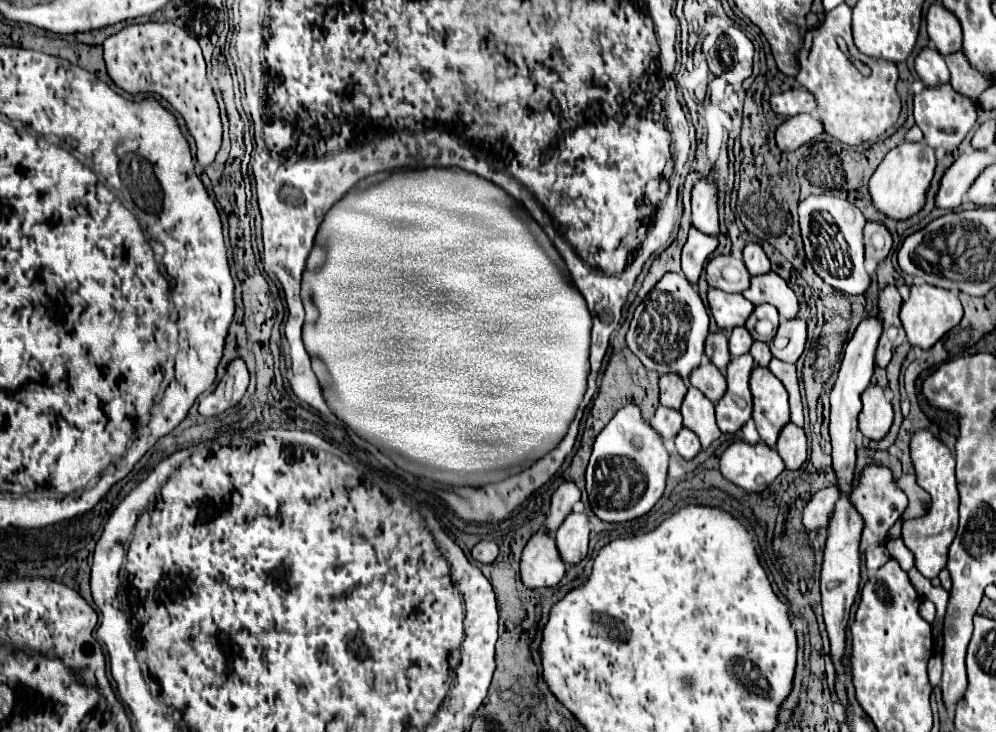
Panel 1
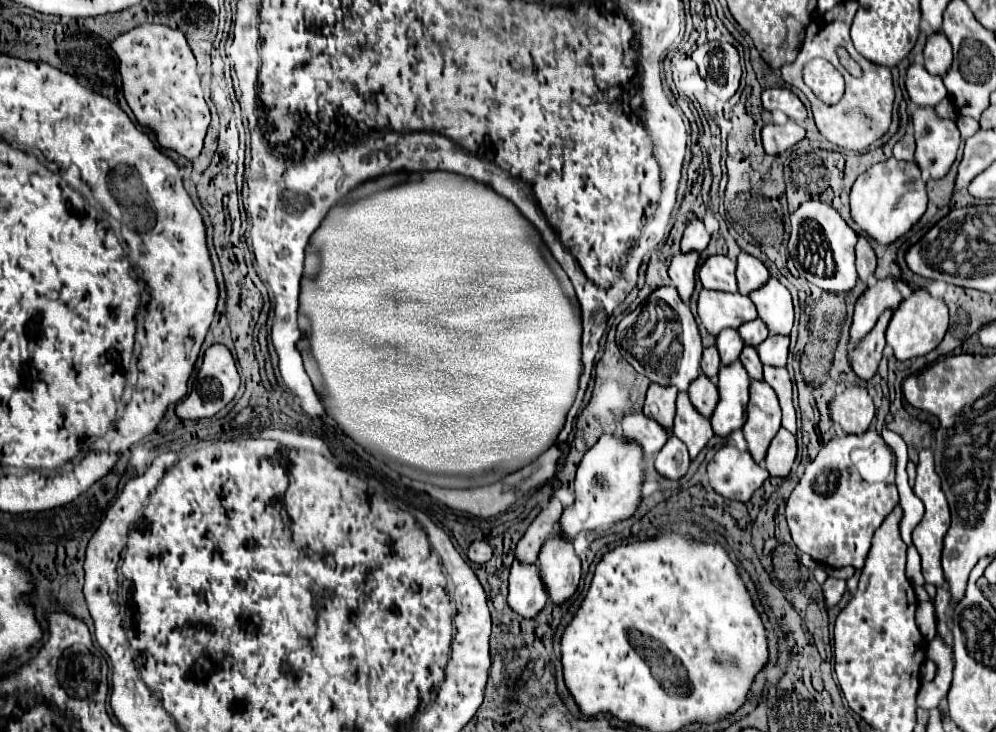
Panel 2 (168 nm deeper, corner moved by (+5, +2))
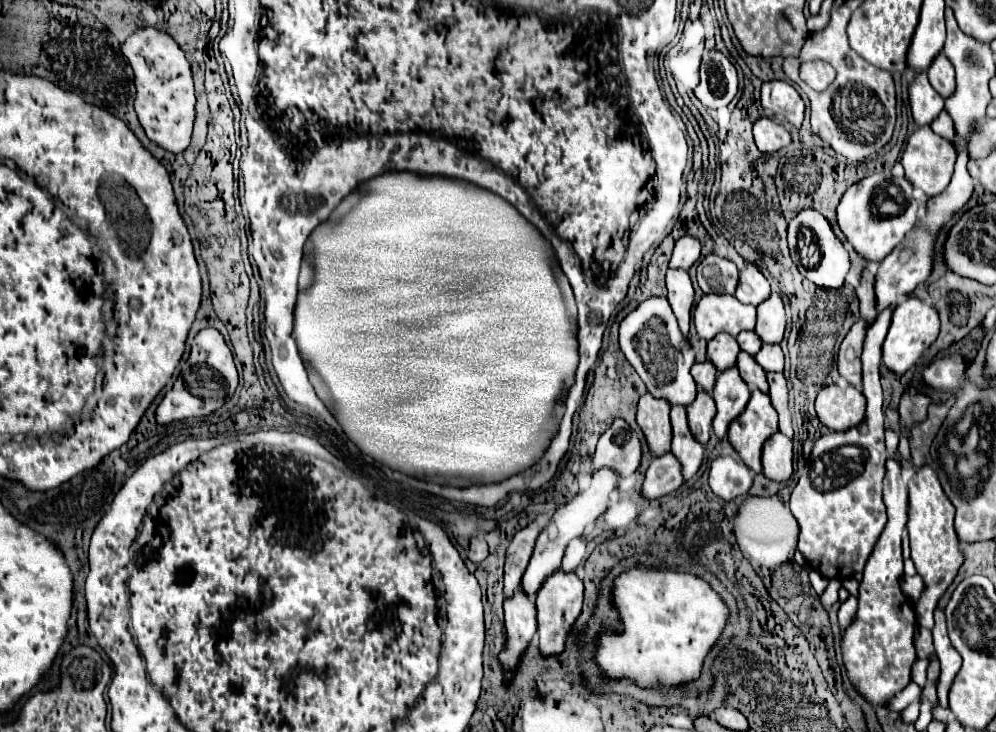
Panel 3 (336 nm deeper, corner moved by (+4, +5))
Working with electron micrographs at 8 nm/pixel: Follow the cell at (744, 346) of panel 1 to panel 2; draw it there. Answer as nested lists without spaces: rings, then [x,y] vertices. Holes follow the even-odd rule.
[[[723,329],[717,335],[717,349],[723,365],[731,365],[733,361],[737,361],[743,351],[743,339],[737,333],[737,329]]]

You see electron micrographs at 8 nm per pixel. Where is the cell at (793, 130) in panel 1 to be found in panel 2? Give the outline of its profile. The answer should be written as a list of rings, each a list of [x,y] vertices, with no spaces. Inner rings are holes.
[[[787,121],[785,125],[765,125],[761,131],[763,147],[767,155],[779,155],[799,143],[805,137],[805,127],[797,125],[795,121]]]

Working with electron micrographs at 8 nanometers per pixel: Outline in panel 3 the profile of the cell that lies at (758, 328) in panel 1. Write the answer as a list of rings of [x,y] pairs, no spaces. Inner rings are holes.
[[[740,332],[736,336],[736,342],[740,344],[740,350],[748,352],[750,356],[756,356],[758,350],[760,350],[760,346],[762,346],[762,342],[756,336],[756,332]]]

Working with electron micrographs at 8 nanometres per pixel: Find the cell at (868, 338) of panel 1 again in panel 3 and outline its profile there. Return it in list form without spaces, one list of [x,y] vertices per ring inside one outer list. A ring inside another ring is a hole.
[[[960,150],[958,154],[958,160],[956,160],[956,168],[954,168],[954,174],[952,174],[952,180],[948,184],[948,188],[944,192],[940,192],[940,196],[932,196],[926,204],[926,214],[918,218],[918,224],[916,228],[904,238],[904,242],[890,254],[886,256],[880,266],[878,266],[878,272],[876,272],[876,306],[878,310],[884,310],[886,306],[892,306],[896,304],[902,296],[910,294],[918,282],[926,282],[930,272],[932,272],[932,264],[934,264],[934,242],[938,238],[938,232],[942,228],[948,226],[948,222],[962,212],[964,204],[970,200],[972,192],[974,192],[974,180],[970,178],[968,170],[966,170],[966,164],[968,164],[968,156],[964,150]]]

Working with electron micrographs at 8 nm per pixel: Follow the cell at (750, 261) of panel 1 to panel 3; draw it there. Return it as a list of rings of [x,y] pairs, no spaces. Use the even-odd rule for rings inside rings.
[[[750,264],[742,274],[740,274],[740,282],[738,282],[738,288],[736,288],[736,298],[742,302],[742,304],[752,304],[752,306],[758,306],[762,304],[764,298],[770,296],[770,284],[768,280],[762,276],[762,272]]]

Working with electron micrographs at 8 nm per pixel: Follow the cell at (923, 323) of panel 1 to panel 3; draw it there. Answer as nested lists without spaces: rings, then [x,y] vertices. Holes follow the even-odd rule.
[[[908,298],[906,302],[898,304],[894,310],[894,316],[892,316],[888,336],[882,344],[882,360],[884,360],[886,368],[898,376],[906,374],[910,370],[910,366],[914,366],[918,362],[922,352],[936,340],[938,330],[940,330],[940,320],[938,320],[938,312],[934,306],[924,304],[918,298]]]

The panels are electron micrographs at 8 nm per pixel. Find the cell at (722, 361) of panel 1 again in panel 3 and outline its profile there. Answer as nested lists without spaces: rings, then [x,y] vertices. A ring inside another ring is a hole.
[[[710,360],[706,362],[700,362],[700,364],[694,364],[692,366],[692,378],[696,380],[696,384],[704,390],[704,392],[712,392],[714,388],[714,380],[716,380],[716,368],[712,366]]]

